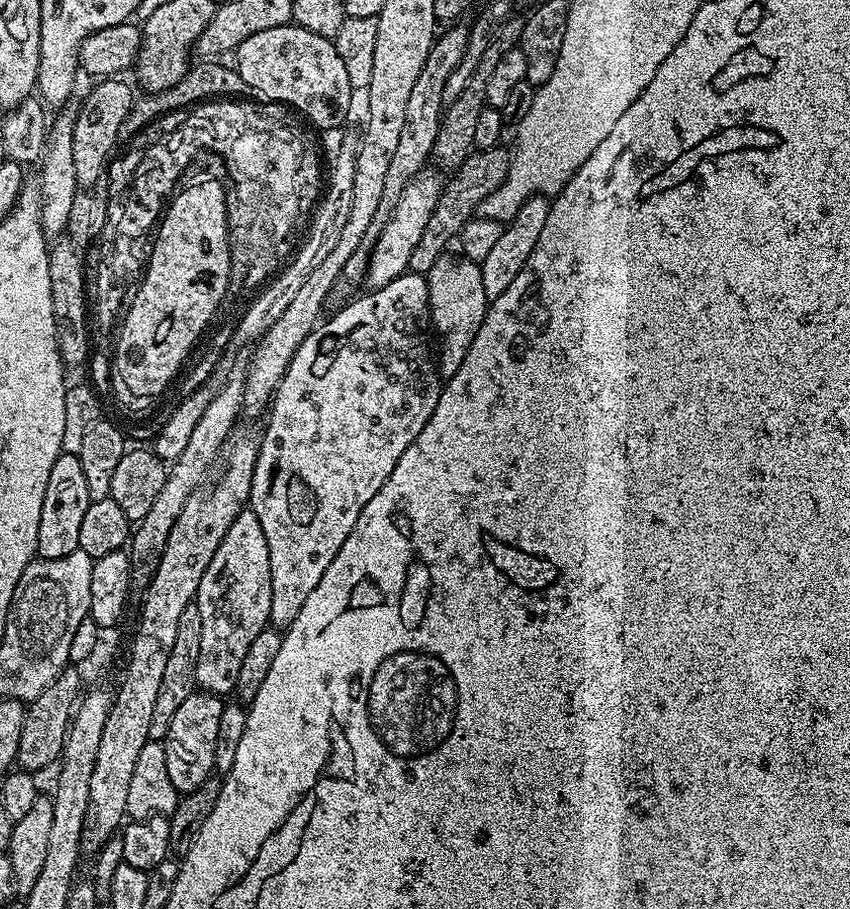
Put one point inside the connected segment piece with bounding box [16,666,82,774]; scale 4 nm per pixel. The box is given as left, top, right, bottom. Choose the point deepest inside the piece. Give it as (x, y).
(46, 720)

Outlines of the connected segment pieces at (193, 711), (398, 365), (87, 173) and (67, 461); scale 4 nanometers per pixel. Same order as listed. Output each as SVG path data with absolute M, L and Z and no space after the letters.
M199 690L190 694L182 706L178 706L170 730L162 741L166 750L166 771L170 774L170 782L174 782L177 793L198 790L202 782L206 782L214 772L214 745L218 742L218 718L222 718L225 701L213 692Z
M403 272L394 282L381 288L365 291L365 296L352 300L341 312L325 319L311 334L298 346L286 374L280 379L276 388L276 395L272 397L270 411L267 413L268 425L264 428L264 436L259 437L260 453L258 462L254 466L254 478L250 486L248 504L250 511L262 522L262 534L266 534L266 546L270 550L270 624L273 629L287 630L298 618L306 598L310 598L314 586L322 582L322 574L326 574L326 566L334 562L334 554L342 550L342 542L354 530L354 522L358 522L358 514L382 490L386 478L398 466L398 458L406 454L406 446L422 434L422 426L430 422L430 414L434 414L434 406L438 406L438 398L442 387L442 377L438 371L434 352L428 349L428 332L430 336L430 317L428 314L428 278L419 272Z
M104 78L88 92L84 105L79 105L74 122L74 174L81 189L88 190L101 183L118 147L118 126L126 122L134 93L124 78Z
M61 451L50 470L50 479L46 481L46 498L42 498L42 518L38 522L36 539L36 556L41 560L66 558L66 554L79 549L78 533L82 530L82 518L92 503L79 455L68 451Z

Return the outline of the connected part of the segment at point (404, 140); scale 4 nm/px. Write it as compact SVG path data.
M448 26L439 33L435 42L432 43L430 54L426 54L426 62L422 65L422 71L418 73L418 78L414 81L410 93L410 99L406 106L406 118L402 125L402 135L398 141L395 153L390 161L390 166L386 173L386 183L382 189L382 202L378 205L378 214L374 214L374 222L370 222L366 229L366 235L362 242L358 242L358 250L346 262L345 273L365 271L368 267L368 258L372 254L372 248L376 245L376 239L380 237L380 232L386 226L386 222L392 217L394 206L398 206L398 198L402 198L402 190L417 173L423 171L427 160L433 159L432 151L434 142L438 138L438 126L444 116L446 107L442 98L442 90L446 90L446 78L454 71L454 66L462 62L462 54L466 50L468 41L468 28L456 28L460 26Z

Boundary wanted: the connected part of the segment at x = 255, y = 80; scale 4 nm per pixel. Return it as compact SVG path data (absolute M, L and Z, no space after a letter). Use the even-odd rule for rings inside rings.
M283 24L270 30L258 30L258 34L250 34L246 42L236 47L234 55L237 58L236 73L242 78L242 82L246 82L249 90L257 92L257 97L288 105L313 129L343 126L344 119L352 108L354 90L350 86L350 78L346 75L346 65L342 63L342 58L338 58L338 50L333 41L318 34L310 34L310 30L302 30L297 24Z

